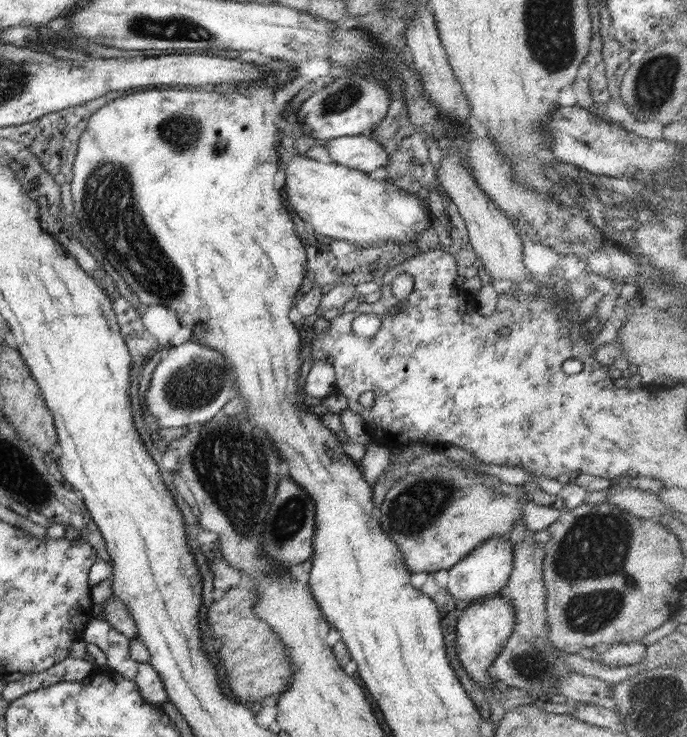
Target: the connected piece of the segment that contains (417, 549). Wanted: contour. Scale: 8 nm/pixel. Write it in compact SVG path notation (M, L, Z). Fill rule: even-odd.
M458 462L452 466L435 464L425 467L421 474L408 473L402 477L393 488L388 490L377 516L384 532L402 551L406 568L411 573L433 574L442 569L450 570L486 540L494 536L502 538L502 536L510 535L514 524L523 517L522 504L526 500L529 498L522 485L504 484L500 482L498 476L490 476L490 474L476 472L476 470L464 470L459 467Z

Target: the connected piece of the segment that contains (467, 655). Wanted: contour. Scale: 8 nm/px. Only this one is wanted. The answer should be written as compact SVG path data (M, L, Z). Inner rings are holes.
M496 594L494 598L478 600L472 604L464 605L460 609L461 616L456 624L456 652L466 668L468 676L478 682L478 686L488 688L492 683L492 675L488 671L488 666L496 660L496 656L502 652L506 642L513 632L516 622L516 612L508 598L502 594Z

